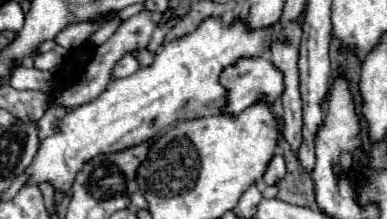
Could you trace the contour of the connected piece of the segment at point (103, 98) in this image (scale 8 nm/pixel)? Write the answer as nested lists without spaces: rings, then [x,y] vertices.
[[[205,17],[191,33],[163,43],[149,67],[141,67],[125,79],[111,79],[97,99],[69,109],[65,117],[57,121],[59,131],[39,141],[37,155],[25,169],[29,177],[25,185],[49,181],[55,191],[67,193],[77,171],[81,171],[89,159],[145,143],[177,121],[219,115],[229,95],[219,83],[221,71],[243,57],[267,53],[273,39],[275,25],[253,31],[247,29],[243,19],[225,27],[219,17]]]

